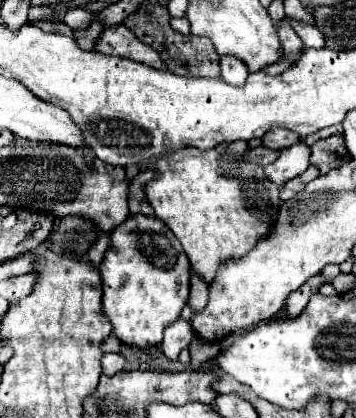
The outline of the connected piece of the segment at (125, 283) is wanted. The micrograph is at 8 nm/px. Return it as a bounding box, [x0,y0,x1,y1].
[100,216,190,348]

